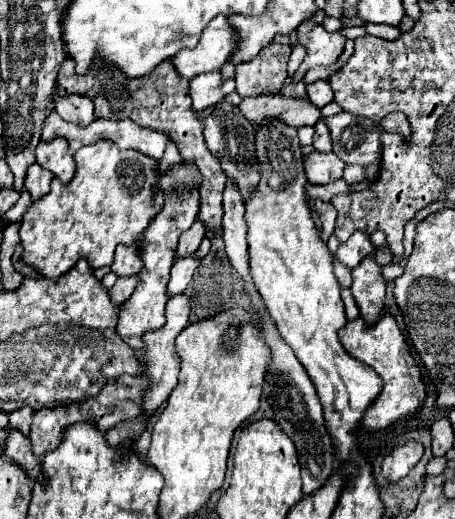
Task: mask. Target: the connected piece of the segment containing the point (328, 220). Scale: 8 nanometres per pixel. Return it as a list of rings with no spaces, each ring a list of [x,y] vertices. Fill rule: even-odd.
[[[314,200],[314,208],[322,220],[322,240],[328,242],[328,238],[334,234],[334,222],[336,222],[336,208],[332,208],[330,202],[324,200]]]

